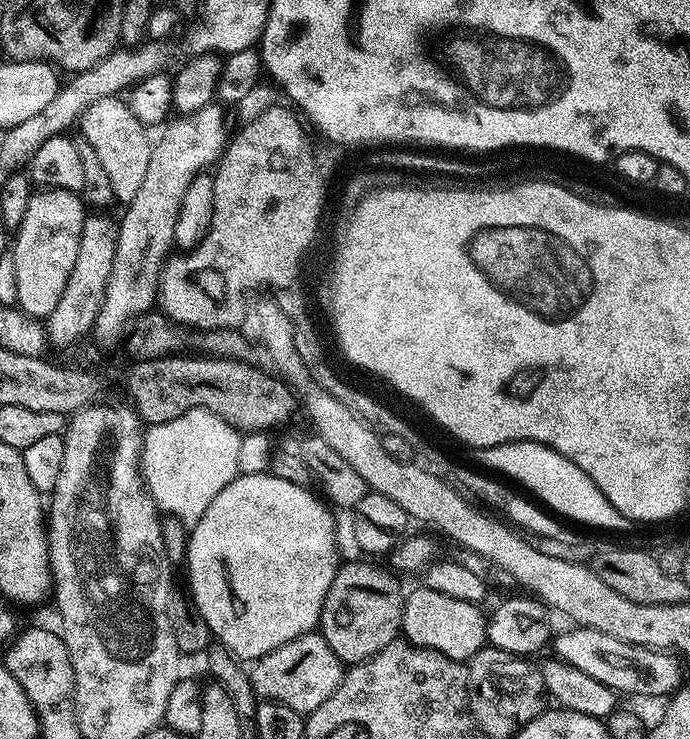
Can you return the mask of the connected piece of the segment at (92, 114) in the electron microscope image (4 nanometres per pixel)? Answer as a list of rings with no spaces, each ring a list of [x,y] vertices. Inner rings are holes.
[[[114,95],[98,98],[85,108],[78,120],[79,128],[81,132],[79,135],[86,142],[90,142],[90,146],[94,146],[98,162],[102,162],[102,167],[110,177],[116,200],[120,202],[132,200],[146,179],[146,166],[150,166],[152,144],[144,133],[147,132],[146,125],[138,122],[136,115],[119,95]]]

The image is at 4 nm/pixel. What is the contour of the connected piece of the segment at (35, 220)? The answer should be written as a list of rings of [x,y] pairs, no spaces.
[[[49,186],[43,190],[33,191],[30,206],[26,206],[26,218],[22,218],[19,228],[14,232],[16,245],[13,243],[10,248],[14,274],[18,274],[16,304],[26,314],[46,318],[54,310],[54,306],[58,306],[62,290],[66,290],[66,278],[70,278],[70,270],[74,270],[74,261],[78,259],[78,242],[82,238],[85,215],[85,201],[77,193]]]

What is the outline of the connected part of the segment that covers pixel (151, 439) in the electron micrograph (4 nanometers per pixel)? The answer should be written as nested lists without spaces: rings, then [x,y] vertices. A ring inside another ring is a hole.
[[[195,408],[170,422],[151,425],[144,434],[144,451],[140,458],[140,466],[146,491],[156,501],[161,513],[176,516],[184,525],[191,526],[206,514],[206,506],[222,494],[222,490],[235,480],[238,475],[238,448],[241,433],[231,428],[218,414],[205,408]]]

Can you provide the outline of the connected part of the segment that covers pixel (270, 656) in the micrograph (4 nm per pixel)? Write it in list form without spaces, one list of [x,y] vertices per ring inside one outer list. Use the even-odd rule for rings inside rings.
[[[309,634],[294,638],[281,648],[275,648],[261,656],[251,665],[250,675],[257,697],[268,702],[285,704],[296,712],[307,714],[322,706],[322,702],[326,702],[326,698],[330,698],[334,690],[338,690],[345,671],[345,665],[338,658],[338,654],[330,650],[324,637]]]

